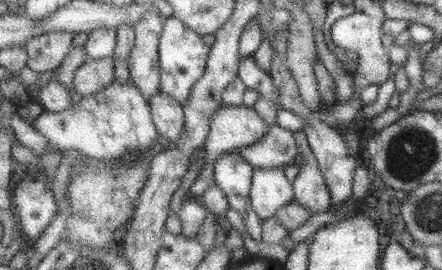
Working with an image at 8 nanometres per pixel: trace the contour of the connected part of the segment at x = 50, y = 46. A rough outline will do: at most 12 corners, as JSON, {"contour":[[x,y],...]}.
{"contour":[[74,32],[31,39],[28,66],[56,71],[74,49]]}

